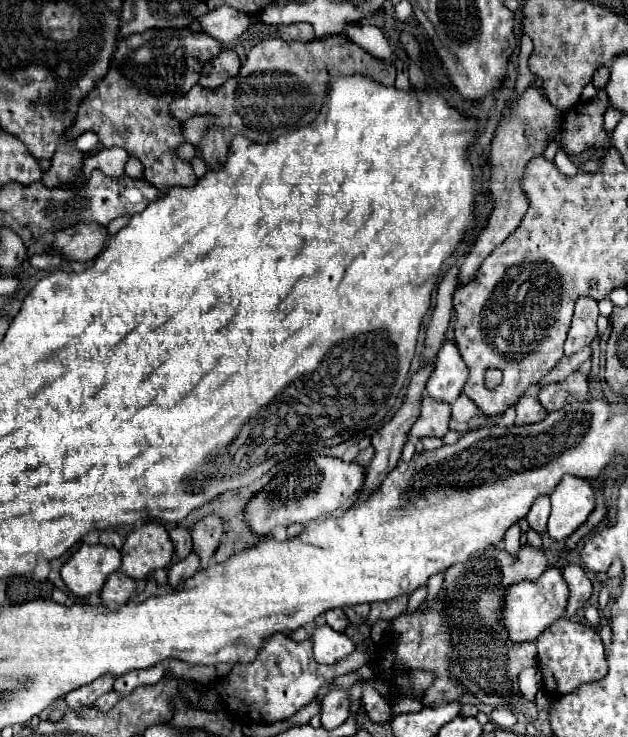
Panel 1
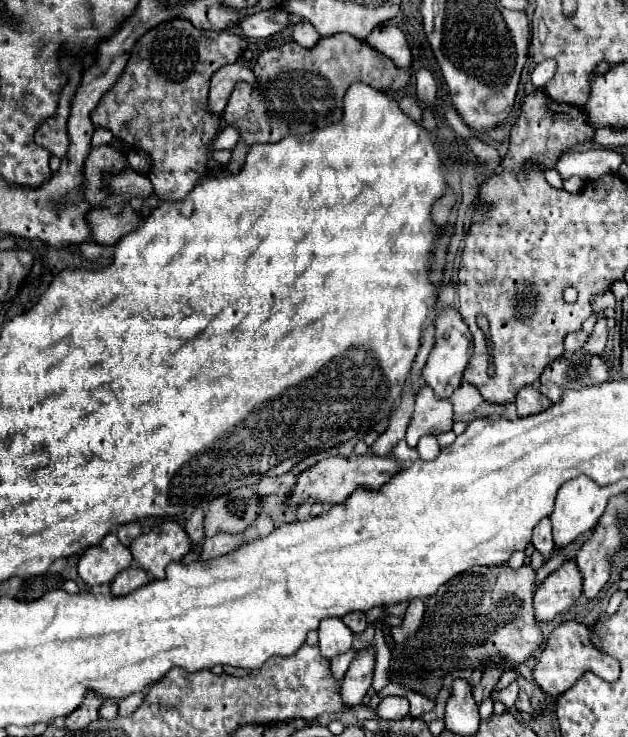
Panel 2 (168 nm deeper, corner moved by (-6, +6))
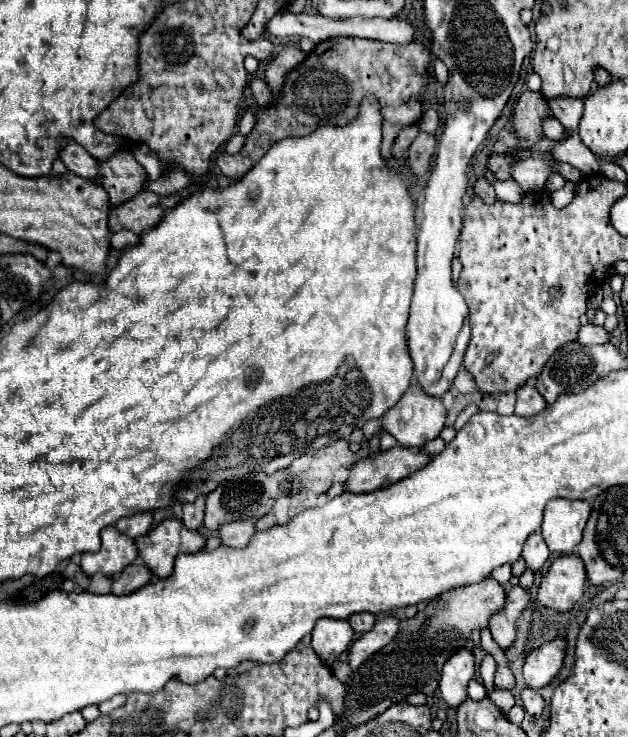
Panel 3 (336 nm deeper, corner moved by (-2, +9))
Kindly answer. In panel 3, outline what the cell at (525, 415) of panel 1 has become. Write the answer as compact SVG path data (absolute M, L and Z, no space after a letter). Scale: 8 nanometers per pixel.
M520 386L516 390L516 414L518 416L536 416L546 408L546 400L540 396L540 392L534 386Z

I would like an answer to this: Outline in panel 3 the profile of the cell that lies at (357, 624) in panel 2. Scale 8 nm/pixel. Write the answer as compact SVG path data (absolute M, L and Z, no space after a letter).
M354 614L354 616L350 616L348 618L348 622L350 622L350 626L352 626L352 630L354 632L358 632L358 634L364 634L364 632L368 632L368 630L372 630L372 626L374 626L374 622L376 622L376 618L372 616L372 614Z

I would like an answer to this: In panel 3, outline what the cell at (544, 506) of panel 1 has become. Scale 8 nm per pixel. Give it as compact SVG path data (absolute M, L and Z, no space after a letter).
M534 532L526 542L524 542L524 550L522 550L522 558L526 560L526 568L530 568L532 572L540 572L540 568L546 564L550 552L548 546L544 544L544 538L540 532Z

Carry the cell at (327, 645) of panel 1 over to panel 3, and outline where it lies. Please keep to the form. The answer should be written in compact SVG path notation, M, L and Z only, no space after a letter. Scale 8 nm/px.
M320 618L312 630L312 648L326 666L332 666L350 648L352 638L354 632L346 620Z

